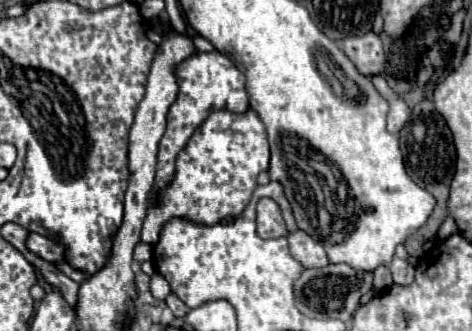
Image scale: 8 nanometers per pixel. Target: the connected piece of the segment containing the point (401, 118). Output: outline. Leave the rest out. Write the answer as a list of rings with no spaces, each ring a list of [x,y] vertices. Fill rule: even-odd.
[[[374,74],[374,76],[370,76],[370,80],[372,80],[372,84],[378,88],[378,92],[382,92],[382,96],[384,96],[384,98],[388,100],[388,104],[390,104],[388,130],[394,132],[394,134],[398,134],[398,132],[402,130],[402,126],[404,126],[404,124],[408,122],[408,118],[410,118],[410,108],[408,108],[408,104],[388,86],[388,82],[386,82],[384,76]]]

